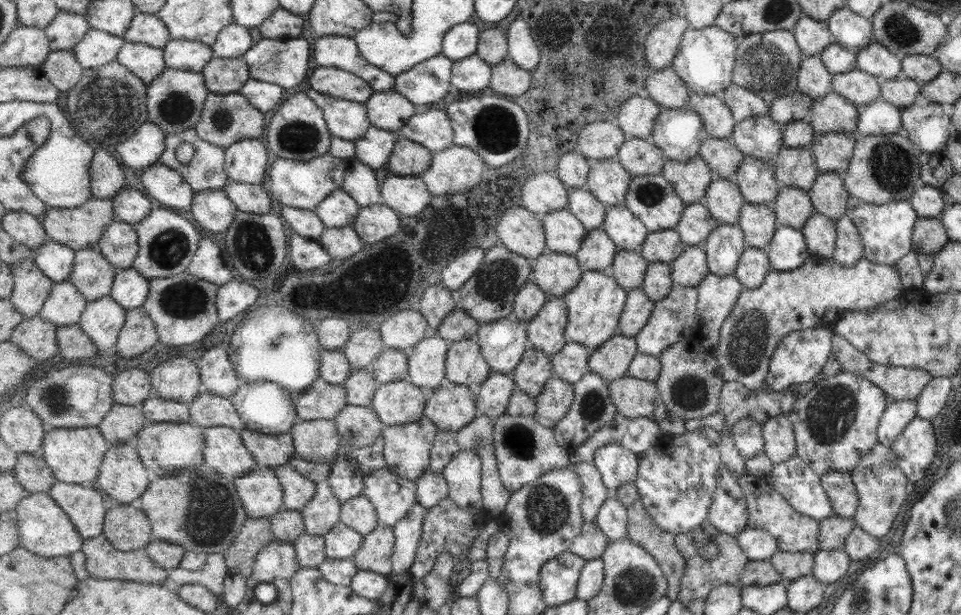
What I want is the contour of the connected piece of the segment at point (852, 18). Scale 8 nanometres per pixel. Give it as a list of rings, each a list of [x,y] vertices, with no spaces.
[[[846,6],[835,9],[825,22],[832,42],[854,54],[871,41],[872,27],[869,20],[851,12]]]

